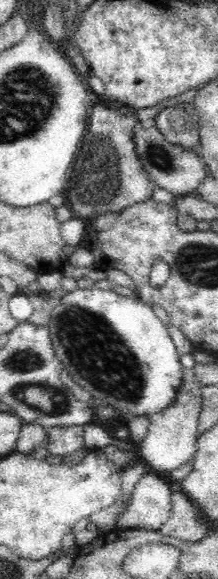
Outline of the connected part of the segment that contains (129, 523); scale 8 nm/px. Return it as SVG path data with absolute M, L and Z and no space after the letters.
M158 472L144 476L132 494L130 510L118 520L118 528L162 532L174 514L174 492L176 488Z

